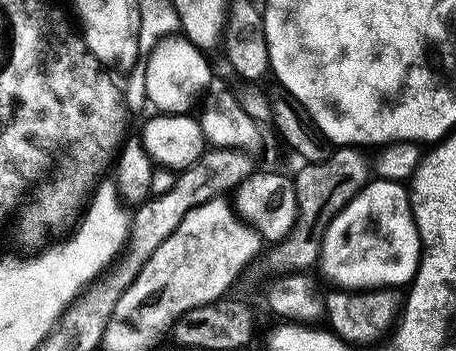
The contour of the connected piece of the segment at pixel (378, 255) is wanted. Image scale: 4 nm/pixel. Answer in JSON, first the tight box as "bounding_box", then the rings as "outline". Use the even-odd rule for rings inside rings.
{"bounding_box":[317,179,421,291],"outline":[[[378,179],[368,180],[366,187],[354,197],[344,209],[333,219],[333,223],[329,223],[329,227],[323,236],[323,246],[319,252],[317,269],[323,272],[323,277],[327,281],[332,281],[332,286],[338,287],[343,291],[366,291],[369,289],[381,289],[384,287],[403,287],[412,281],[415,272],[419,266],[419,254],[421,246],[419,244],[419,232],[415,226],[415,216],[411,213],[411,198],[409,189],[404,182],[401,181],[381,181]]]}

